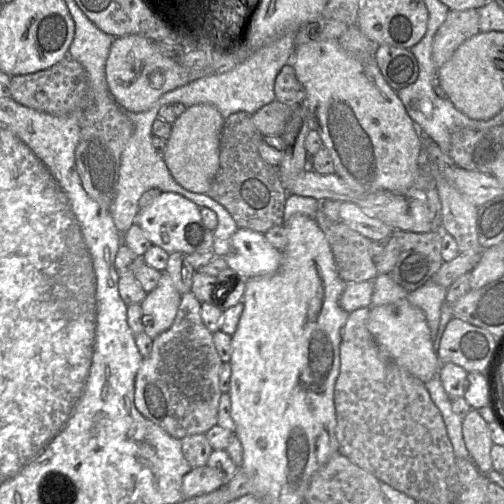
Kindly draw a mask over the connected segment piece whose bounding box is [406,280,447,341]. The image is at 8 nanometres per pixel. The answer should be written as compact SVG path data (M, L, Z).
M430 280L420 288L409 292L406 299L425 313L430 328L432 341L435 340L439 323L441 307L446 299L447 289Z

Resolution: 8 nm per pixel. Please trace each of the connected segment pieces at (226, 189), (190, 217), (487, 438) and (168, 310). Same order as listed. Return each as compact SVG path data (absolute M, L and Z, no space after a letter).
M238 111L233 114L231 114L228 118L224 119L224 126L222 128L222 132L220 135L220 157L219 157L219 169L211 183L211 186L206 193L210 198L221 204L232 216L233 220L235 221L238 228L243 229L249 229L255 232L259 233L265 233L270 228L275 226L282 226L284 224L284 208L285 208L285 202L288 197L288 193L283 187L279 175L279 168L272 166L265 162L259 155L258 148L259 148L259 142L262 136L270 136L270 135L262 135L259 130L256 128L252 121L252 114L244 112L244 111Z
M162 192L150 205L139 210L136 224L153 245L168 254L213 252L213 231L204 225L200 207L180 194Z
M471 409L462 421L463 439L471 460L481 473L488 473L493 469L491 448L493 441L489 424L478 413Z
M162 272L155 289L147 293L140 304L144 332L152 339L168 330L174 322L180 305L181 294L171 277Z

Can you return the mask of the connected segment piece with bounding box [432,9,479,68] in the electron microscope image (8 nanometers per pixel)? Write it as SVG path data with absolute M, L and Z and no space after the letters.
M476 9L449 10L432 41L432 60L437 68L446 63L464 41L479 32L478 22Z

